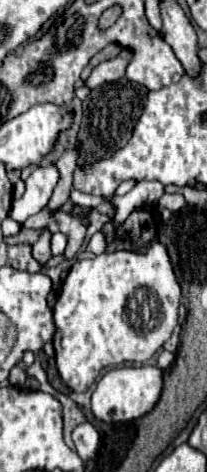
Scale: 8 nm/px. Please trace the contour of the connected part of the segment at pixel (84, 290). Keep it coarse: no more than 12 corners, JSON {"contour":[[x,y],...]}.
{"contour":[[167,249],[75,261],[53,305],[61,379],[149,361],[181,287]]}

